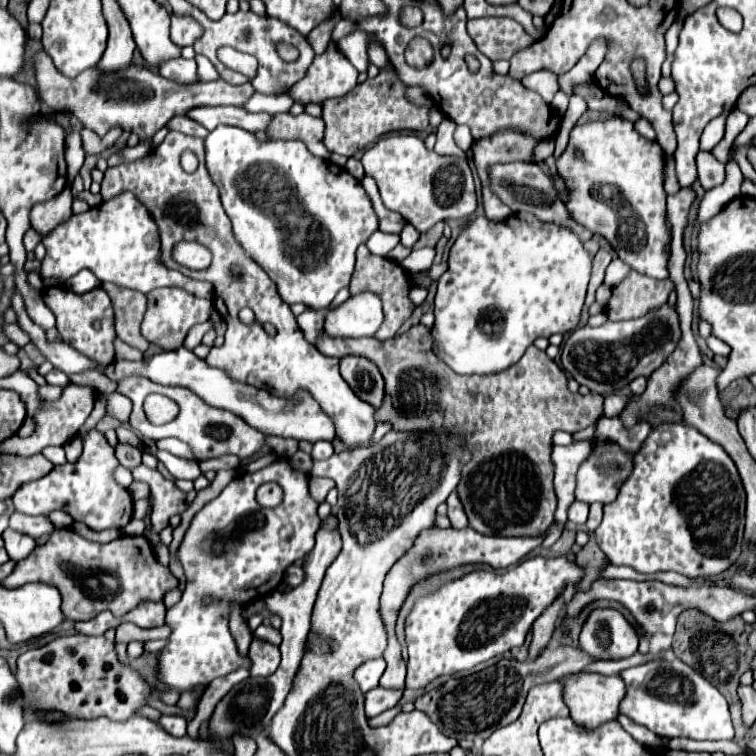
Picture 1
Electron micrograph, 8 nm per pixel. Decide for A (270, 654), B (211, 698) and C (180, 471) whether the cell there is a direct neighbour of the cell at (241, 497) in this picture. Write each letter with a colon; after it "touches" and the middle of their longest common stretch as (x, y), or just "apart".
A: touches (250, 660)
B: touches (229, 673)
C: apart

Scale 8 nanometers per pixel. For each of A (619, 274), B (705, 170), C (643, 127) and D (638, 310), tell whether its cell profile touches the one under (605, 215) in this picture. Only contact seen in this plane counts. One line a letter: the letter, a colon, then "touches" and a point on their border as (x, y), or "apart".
A: touches (624, 262)
B: apart
C: touches (642, 135)
D: touches (649, 276)

